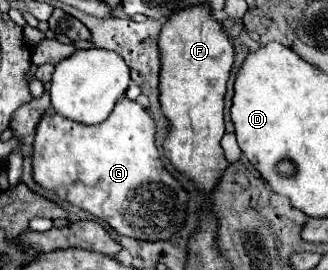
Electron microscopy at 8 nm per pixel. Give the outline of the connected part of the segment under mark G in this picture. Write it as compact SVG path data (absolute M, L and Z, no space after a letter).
M126 97L116 103L112 113L100 125L82 125L62 115L56 115L54 111L48 111L36 127L32 155L34 179L42 187L56 191L66 201L106 221L120 235L134 237L140 241L168 241L186 223L186 203L190 195L164 167L154 137L156 121L138 101L130 101Z

